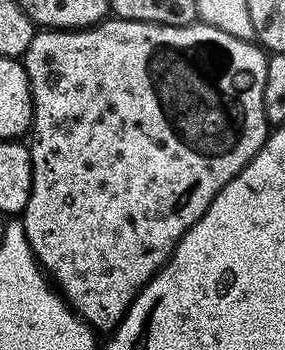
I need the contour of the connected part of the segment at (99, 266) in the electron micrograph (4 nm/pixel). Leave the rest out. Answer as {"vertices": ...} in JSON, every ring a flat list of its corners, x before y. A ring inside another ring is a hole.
{"vertices":[[104,18,91,28,44,28,36,31,33,39,29,42,27,51,21,57,21,63,25,74,29,78,31,87,31,101,33,102,33,118,31,119,31,133,29,136,29,147,31,149,31,165,33,166,33,190,29,194,29,202,21,213,21,223,29,246,33,254,39,260,39,267,47,273,53,281,54,287,58,289,64,300,70,304,80,318,99,334,110,334,123,320,123,315,129,310,129,306,135,300,136,294,151,281,151,277,166,264,168,258,173,254,175,247,181,242,181,238,195,223,203,217,205,210,221,194,221,190,234,178,241,169,248,164,261,150,269,135,269,125,265,118,265,66,267,65,268,53,260,48,258,43,241,38,233,38,233,34,225,34,225,30,217,30,217,26,196,22,185,26,165,26,164,24,150,24,149,22,137,22,136,20,120,20,118,18]]}

